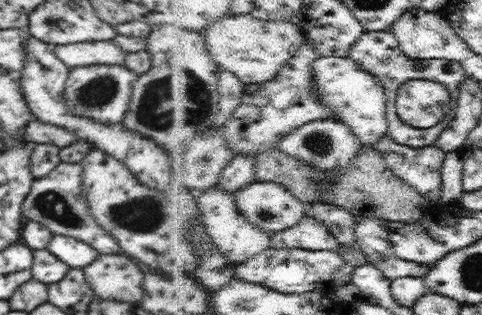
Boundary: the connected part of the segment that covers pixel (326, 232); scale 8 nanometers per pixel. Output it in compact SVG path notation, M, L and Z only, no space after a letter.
M312 214L306 216L298 225L276 233L273 239L275 249L308 249L310 251L338 250L341 247L336 235L328 224Z

